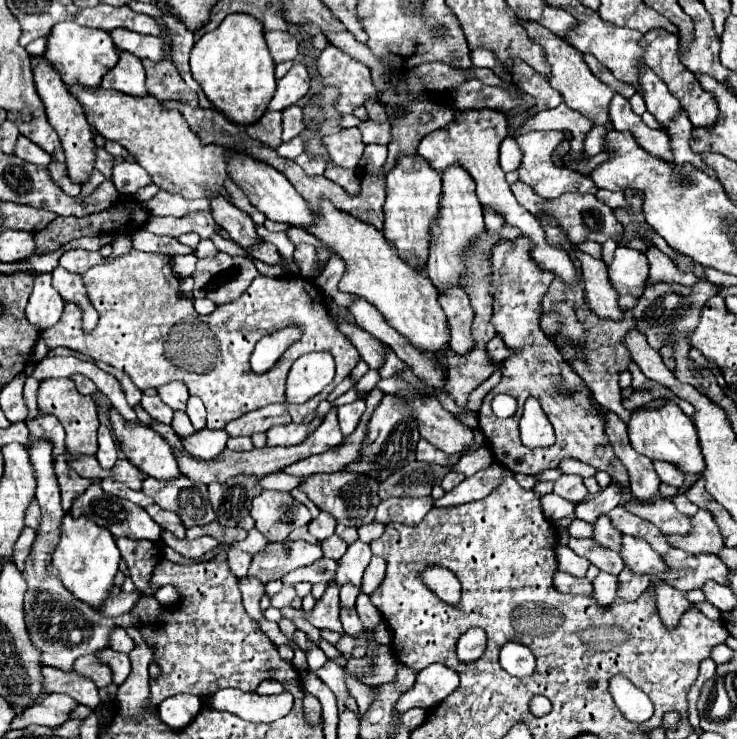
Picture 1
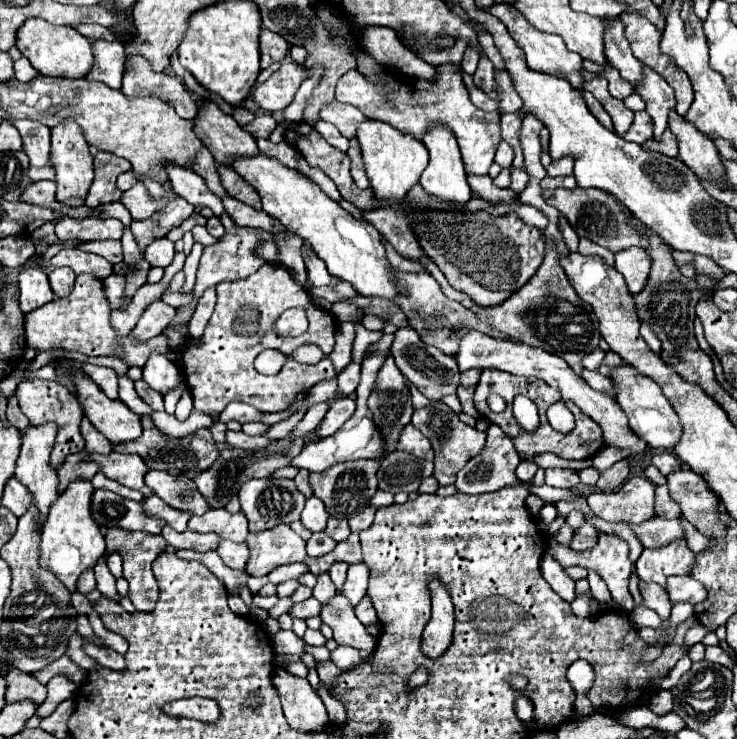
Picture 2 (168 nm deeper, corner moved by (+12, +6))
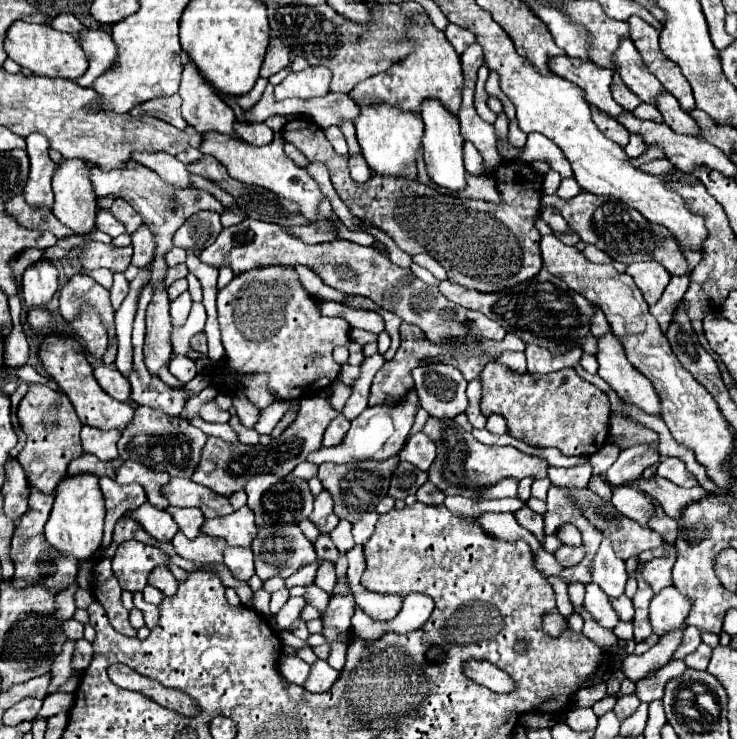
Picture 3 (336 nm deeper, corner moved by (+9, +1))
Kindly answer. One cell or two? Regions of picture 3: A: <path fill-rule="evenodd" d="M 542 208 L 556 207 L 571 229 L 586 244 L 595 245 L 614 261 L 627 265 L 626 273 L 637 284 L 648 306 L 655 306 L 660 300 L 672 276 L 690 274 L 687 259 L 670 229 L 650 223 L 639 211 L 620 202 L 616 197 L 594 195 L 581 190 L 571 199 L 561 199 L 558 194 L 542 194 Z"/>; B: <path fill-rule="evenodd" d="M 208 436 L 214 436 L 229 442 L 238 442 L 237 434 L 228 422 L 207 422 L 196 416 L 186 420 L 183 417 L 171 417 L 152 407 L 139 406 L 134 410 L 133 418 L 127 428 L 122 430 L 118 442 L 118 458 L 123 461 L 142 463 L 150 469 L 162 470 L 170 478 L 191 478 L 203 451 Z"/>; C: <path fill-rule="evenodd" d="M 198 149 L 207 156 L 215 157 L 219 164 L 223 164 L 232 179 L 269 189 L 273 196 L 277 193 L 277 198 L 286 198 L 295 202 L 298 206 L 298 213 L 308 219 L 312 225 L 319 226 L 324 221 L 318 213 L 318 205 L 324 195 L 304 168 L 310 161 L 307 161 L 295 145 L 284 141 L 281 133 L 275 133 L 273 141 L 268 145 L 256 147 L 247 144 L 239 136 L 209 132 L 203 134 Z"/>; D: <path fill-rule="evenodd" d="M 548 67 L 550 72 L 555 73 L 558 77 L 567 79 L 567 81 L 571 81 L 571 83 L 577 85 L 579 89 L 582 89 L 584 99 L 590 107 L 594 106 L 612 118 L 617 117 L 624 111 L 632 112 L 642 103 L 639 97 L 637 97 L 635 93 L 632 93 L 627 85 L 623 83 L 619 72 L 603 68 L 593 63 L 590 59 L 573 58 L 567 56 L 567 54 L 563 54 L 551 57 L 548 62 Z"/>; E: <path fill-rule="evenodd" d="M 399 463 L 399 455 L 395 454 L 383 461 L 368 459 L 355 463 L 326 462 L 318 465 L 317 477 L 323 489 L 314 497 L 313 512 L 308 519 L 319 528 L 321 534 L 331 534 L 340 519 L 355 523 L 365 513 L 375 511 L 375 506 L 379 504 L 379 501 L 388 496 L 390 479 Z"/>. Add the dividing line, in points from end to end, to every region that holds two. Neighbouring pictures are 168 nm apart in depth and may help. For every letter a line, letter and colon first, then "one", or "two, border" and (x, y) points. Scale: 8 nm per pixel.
A: two, border (628, 266), (636, 261), (655, 260), (672, 275)
B: two, border (189, 421), (199, 428), (208, 435)
C: two, border (284, 141), (283, 151), (303, 168)
D: two, border (615, 71), (612, 74), (609, 90), (612, 98), (624, 110)
E: two, border (323, 488), (329, 493), (333, 502), (334, 514), (339, 519)

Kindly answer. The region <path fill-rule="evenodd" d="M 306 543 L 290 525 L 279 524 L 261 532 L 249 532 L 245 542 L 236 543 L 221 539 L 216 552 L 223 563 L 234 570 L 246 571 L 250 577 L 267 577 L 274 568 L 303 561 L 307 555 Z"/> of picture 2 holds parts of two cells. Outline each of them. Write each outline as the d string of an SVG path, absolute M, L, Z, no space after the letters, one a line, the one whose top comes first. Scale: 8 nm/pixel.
M286 524L249 532L245 544L250 554L245 571L250 577L267 577L274 568L303 561L307 555L306 543Z
M221 539L216 552L220 555L220 558L226 566L234 570L245 571L250 554L245 542L236 543L232 542L232 540Z

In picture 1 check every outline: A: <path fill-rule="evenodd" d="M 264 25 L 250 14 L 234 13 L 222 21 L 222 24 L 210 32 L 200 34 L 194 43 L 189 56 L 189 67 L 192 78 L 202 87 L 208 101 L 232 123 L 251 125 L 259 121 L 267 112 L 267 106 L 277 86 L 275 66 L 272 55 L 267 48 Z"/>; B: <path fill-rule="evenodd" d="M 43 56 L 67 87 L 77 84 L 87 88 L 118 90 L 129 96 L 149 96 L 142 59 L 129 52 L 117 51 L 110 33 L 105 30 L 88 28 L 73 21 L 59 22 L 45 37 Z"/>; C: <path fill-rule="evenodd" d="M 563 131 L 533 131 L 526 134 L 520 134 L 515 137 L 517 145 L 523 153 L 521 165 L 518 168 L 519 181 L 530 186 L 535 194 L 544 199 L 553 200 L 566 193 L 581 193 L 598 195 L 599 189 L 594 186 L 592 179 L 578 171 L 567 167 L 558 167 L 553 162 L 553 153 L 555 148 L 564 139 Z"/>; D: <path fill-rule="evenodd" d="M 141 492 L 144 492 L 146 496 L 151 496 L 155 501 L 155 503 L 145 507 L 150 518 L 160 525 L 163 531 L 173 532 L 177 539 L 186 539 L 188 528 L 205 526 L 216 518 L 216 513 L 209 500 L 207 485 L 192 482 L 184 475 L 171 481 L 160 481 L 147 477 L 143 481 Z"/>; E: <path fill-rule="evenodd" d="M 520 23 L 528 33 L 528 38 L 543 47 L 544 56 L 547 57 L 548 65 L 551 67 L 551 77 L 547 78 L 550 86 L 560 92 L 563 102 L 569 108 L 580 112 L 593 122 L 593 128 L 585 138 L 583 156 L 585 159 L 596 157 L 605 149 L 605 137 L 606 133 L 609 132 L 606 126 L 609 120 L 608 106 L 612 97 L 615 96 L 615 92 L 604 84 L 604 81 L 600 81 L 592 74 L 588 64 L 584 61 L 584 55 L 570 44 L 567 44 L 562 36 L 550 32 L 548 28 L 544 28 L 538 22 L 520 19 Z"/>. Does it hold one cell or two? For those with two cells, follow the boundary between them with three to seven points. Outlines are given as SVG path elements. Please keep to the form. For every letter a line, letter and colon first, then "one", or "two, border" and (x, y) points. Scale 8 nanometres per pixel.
A: one
B: two, border (119, 51), (117, 61), (101, 78), (100, 86)
C: one
D: two, border (155, 503), (164, 509), (172, 511), (186, 529)
E: one

